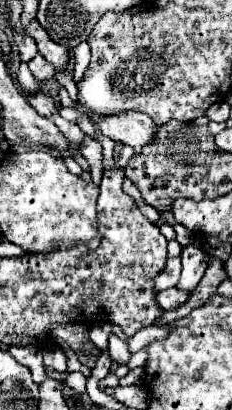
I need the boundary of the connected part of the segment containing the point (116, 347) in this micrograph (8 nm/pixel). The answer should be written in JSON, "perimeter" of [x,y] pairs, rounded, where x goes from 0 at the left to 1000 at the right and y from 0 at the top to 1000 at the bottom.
{"perimeter":[[[474,812],[474,822],[466,822],[466,837],[474,837],[474,851],[466,851],[466,866],[474,866],[474,876],[509,880],[517,890],[543,890],[543,885],[552,885],[552,876],[560,876],[560,856],[552,856],[543,837],[534,837],[526,827],[509,827],[491,812]]]}

